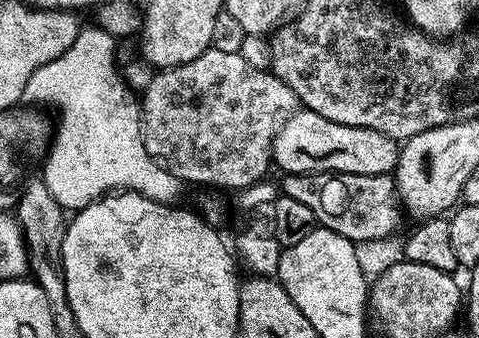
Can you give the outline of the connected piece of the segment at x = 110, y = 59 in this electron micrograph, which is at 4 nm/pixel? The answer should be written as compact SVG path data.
M81 29L72 47L56 59L43 63L26 81L23 98L29 99L29 104L45 103L48 107L60 111L60 124L55 124L54 134L51 136L52 148L44 159L42 178L46 189L54 201L66 211L77 211L99 199L101 195L109 194L113 190L127 189L136 191L140 195L150 197L159 203L175 204L180 195L182 180L161 165L146 149L142 130L142 103L130 88L124 84L120 71L116 68L117 40L111 33L103 29L88 31Z

